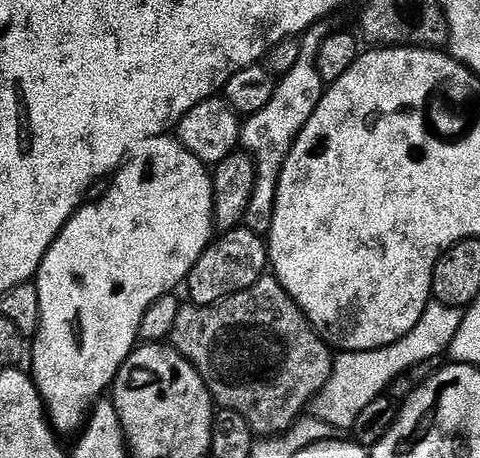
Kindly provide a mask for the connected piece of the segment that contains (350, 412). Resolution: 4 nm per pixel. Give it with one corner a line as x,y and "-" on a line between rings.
435,300
430,304
424,315
420,315
420,323
416,323
416,327
408,331
408,335
396,339
396,343
385,345
383,349
362,349
354,351
358,353
346,353
339,361
337,358
332,365
331,377
320,395
312,401
313,414
327,421
332,427
346,425
349,421
357,422
364,409
377,397
383,396
389,390
386,388
401,373
406,373
413,365
422,365
433,357
442,357
452,339
457,337
464,314
461,308
457,309
457,304
442,301

